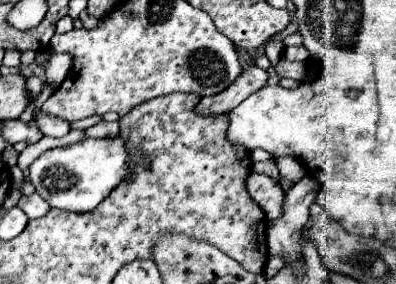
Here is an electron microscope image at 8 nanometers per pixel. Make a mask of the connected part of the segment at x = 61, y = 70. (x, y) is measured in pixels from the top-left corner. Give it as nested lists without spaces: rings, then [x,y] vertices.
[[[63,52],[63,54],[51,54],[51,58],[45,64],[47,82],[59,86],[65,80],[65,76],[69,74],[71,64],[73,64],[73,58],[67,52]]]

